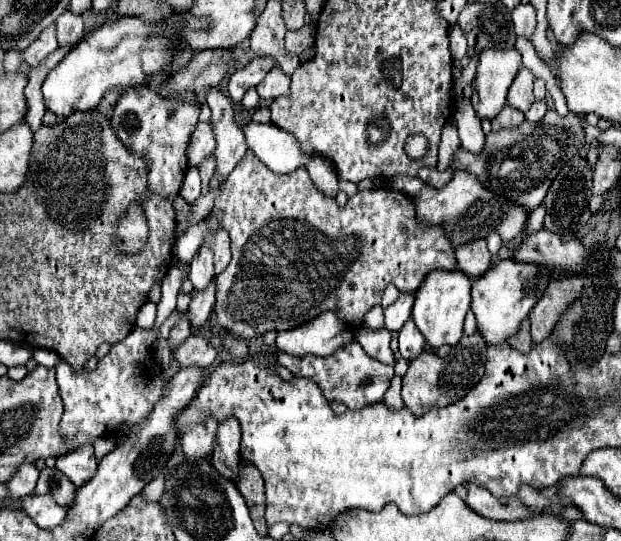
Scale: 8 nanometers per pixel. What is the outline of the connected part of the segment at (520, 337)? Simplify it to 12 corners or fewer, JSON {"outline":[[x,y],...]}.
{"outline":[[529,321],[509,337],[509,345],[521,353],[529,353],[533,341],[529,335]]}

